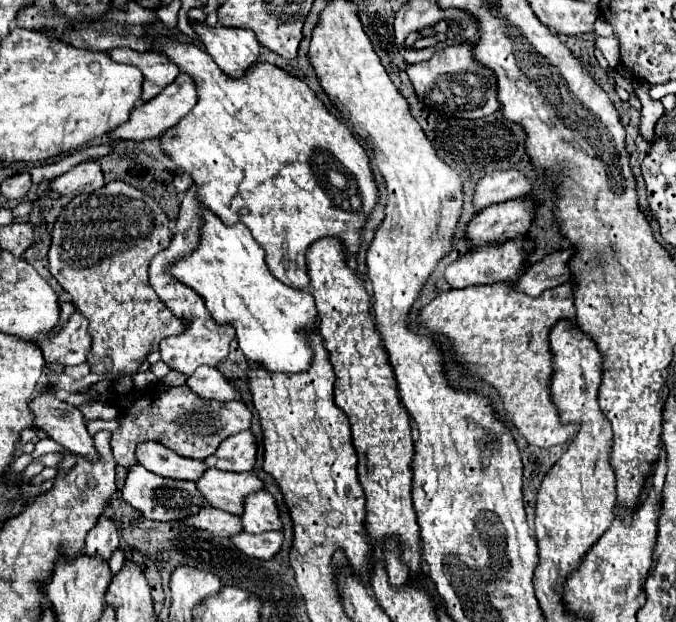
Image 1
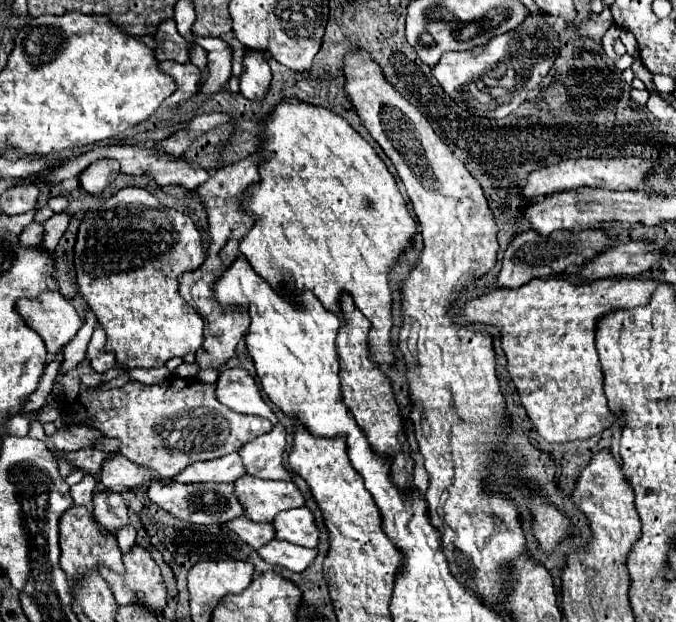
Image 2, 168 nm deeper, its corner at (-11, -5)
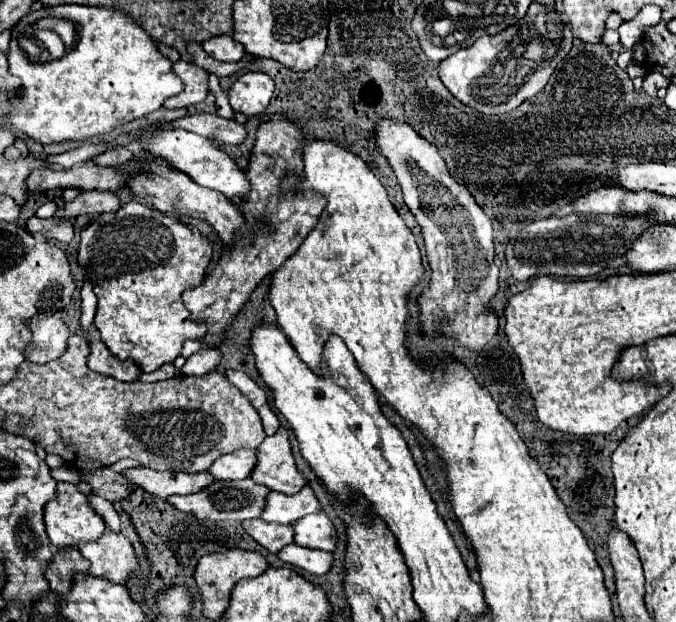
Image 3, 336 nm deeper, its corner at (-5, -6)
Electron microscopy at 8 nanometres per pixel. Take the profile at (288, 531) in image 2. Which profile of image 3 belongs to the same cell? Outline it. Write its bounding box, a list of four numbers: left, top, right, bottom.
[293,514,337,552]

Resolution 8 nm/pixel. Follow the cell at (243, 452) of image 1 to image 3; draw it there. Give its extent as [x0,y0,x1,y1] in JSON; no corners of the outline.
[251,426,307,494]

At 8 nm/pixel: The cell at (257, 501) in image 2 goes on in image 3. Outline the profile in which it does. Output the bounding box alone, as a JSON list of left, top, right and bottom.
[261,486,321,524]

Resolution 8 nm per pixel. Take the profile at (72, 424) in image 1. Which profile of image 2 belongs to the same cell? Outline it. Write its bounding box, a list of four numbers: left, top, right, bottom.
[99,453,159,489]

